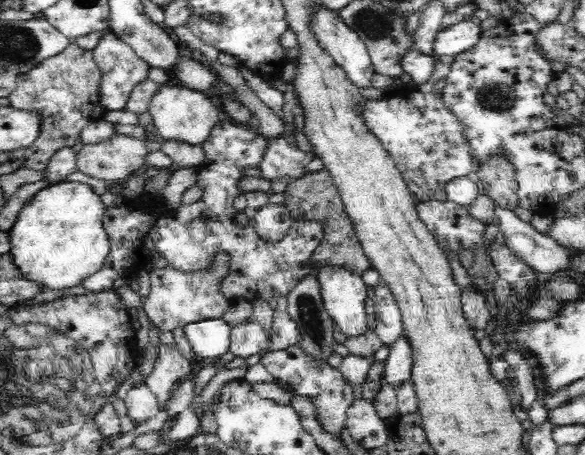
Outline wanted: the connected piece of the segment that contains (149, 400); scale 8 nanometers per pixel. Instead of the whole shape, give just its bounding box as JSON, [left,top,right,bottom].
[123,382,161,426]

